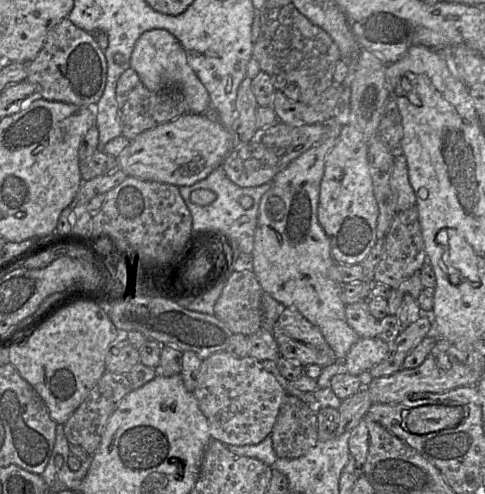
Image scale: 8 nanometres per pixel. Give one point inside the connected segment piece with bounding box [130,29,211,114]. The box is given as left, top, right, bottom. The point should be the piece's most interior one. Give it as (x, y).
(158, 58)

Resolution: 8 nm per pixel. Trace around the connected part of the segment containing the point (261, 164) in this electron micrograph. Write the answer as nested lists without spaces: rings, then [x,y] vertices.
[[[284,122],[258,129],[248,142],[235,146],[223,160],[226,176],[240,187],[257,187],[271,182],[285,169],[314,145],[321,142],[327,131],[327,124],[292,126]]]

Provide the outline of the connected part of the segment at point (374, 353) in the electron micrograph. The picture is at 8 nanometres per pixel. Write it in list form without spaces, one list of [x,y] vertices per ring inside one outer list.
[[[359,338],[342,362],[342,370],[353,376],[369,371],[381,363],[389,352],[389,344],[376,338]]]

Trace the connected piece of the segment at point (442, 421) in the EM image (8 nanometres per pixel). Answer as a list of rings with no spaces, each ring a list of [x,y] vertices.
[[[424,405],[410,411],[406,425],[411,433],[424,435],[453,428],[463,417],[464,410],[459,406]]]

